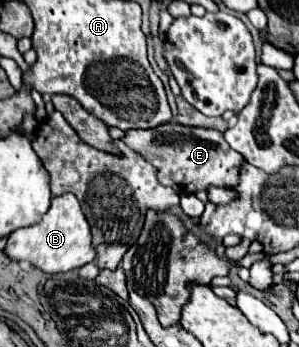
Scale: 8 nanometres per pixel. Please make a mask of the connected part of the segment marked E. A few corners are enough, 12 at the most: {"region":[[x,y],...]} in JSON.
{"region":[[177,122],[121,140],[179,194],[237,186],[245,158]]}

